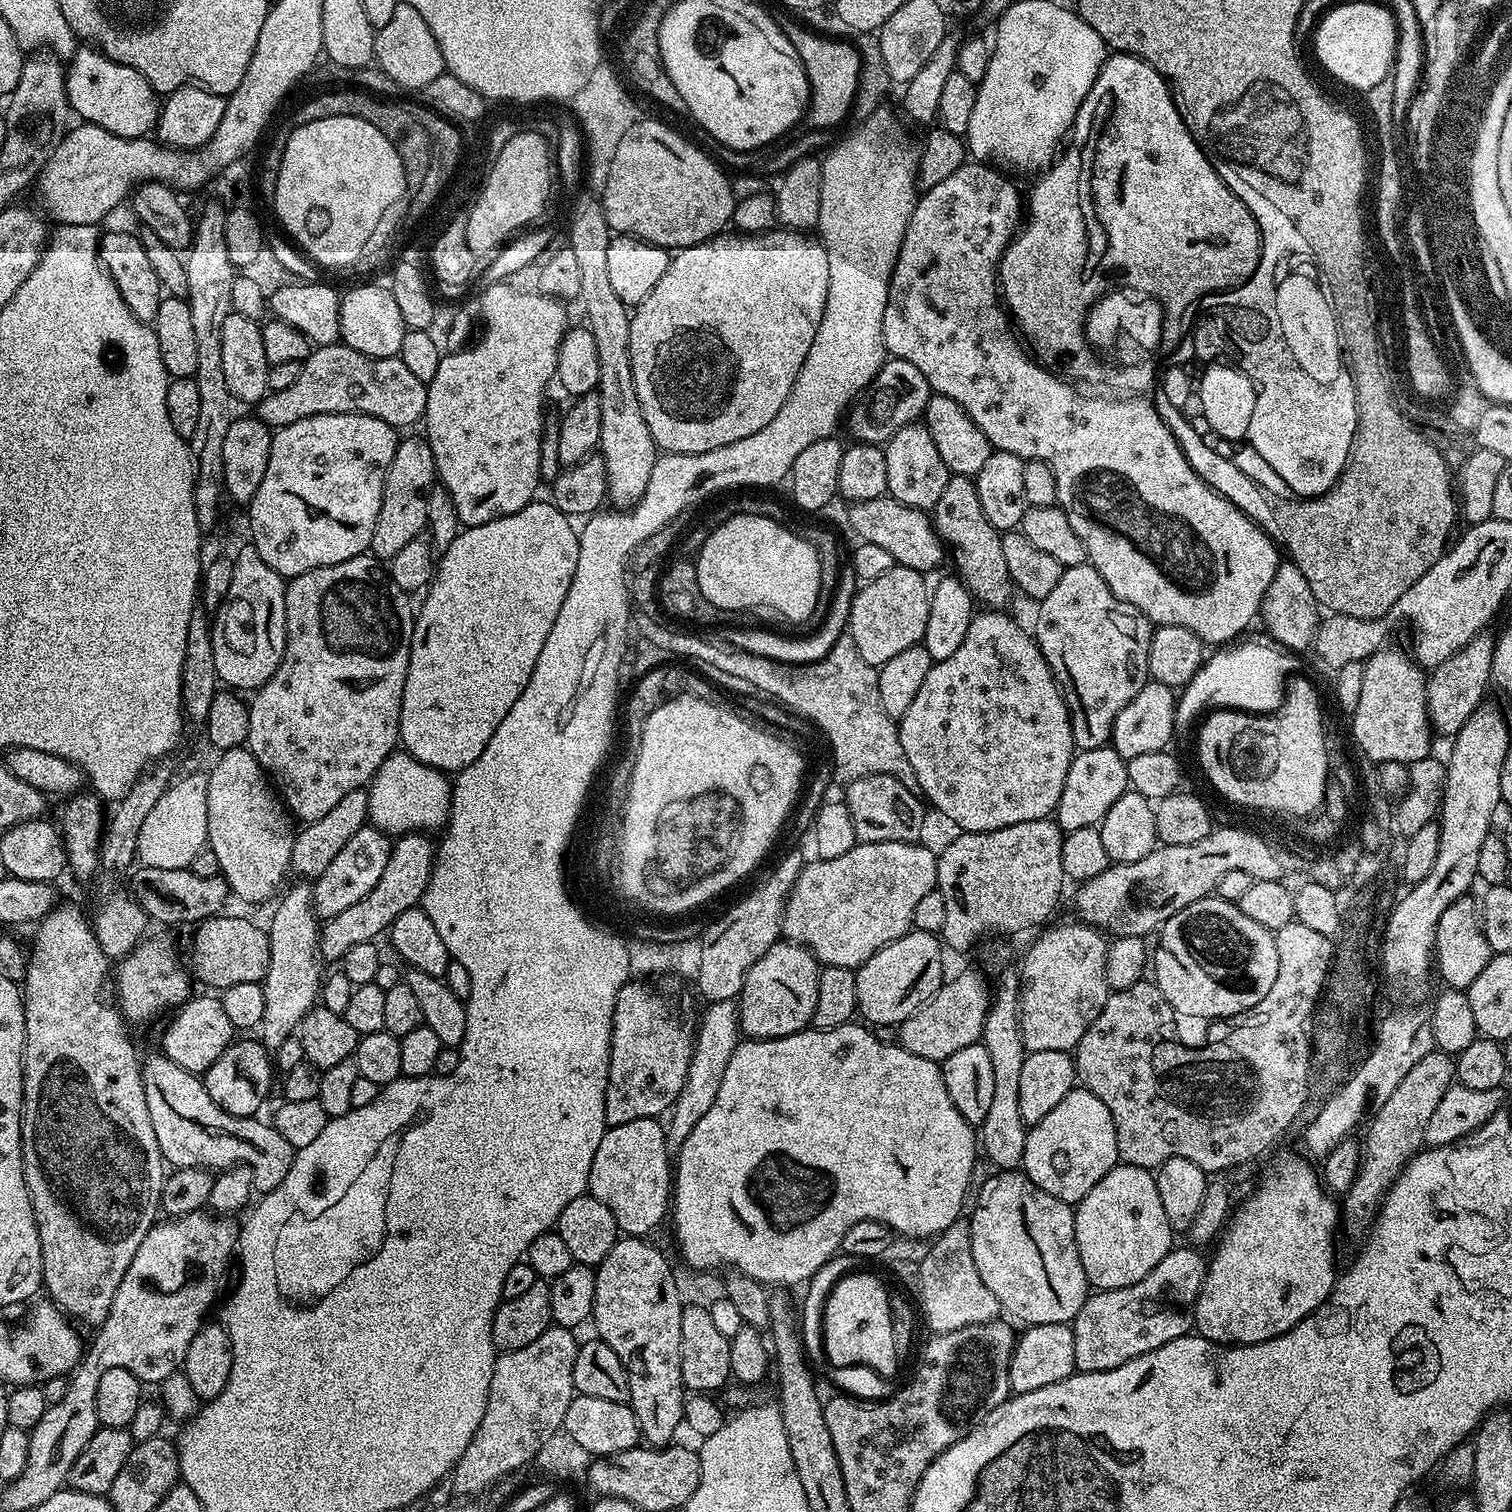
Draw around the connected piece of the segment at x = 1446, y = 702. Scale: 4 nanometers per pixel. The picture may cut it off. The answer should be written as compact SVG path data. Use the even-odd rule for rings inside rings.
M1491 631L1479 632L1474 639L1466 642L1458 654L1446 658L1436 668L1427 673L1424 686L1424 697L1428 703L1428 719L1435 731L1447 738L1454 738L1462 726L1466 726L1466 718L1474 714L1476 707L1490 692L1492 684L1492 659L1496 649L1496 636Z

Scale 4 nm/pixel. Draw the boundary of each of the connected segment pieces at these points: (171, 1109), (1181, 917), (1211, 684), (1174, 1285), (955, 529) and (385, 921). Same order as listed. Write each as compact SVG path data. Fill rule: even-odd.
M157 1054L142 1064L146 1110L150 1114L150 1123L154 1125L154 1138L158 1138L158 1150L173 1169L203 1168L205 1170L223 1170L243 1166L252 1171L252 1186L257 1193L263 1194L274 1190L286 1178L294 1162L296 1152L278 1134L271 1123L263 1124L252 1116L232 1116L222 1110L216 1101L210 1098L204 1081L195 1072L188 1072L178 1066L169 1056Z
M1218 895L1204 896L1178 910L1178 914L1159 929L1159 936L1156 948L1154 944L1154 983L1162 990L1164 1000L1170 1002L1173 1013L1201 1016L1204 1022L1220 1022L1230 1016L1241 1016L1270 994L1270 986L1274 986L1274 978L1278 978L1278 946L1273 929L1242 914L1239 903L1223 900Z
M1248 642L1228 652L1213 657L1211 655L1177 697L1177 725L1182 728L1190 726L1207 710L1235 710L1249 714L1270 714L1276 711L1284 698L1290 675L1299 668L1295 655L1270 646Z
M1192 1246L1173 1247L1171 1252L1142 1278L1142 1282L1134 1282L1134 1286L1126 1286L1118 1290L1096 1290L1089 1295L1088 1301L1078 1310L1078 1314L1070 1321L1074 1334L1074 1362L1077 1372L1101 1372L1114 1370L1114 1366L1122 1366L1122 1362L1130 1362L1130 1358L1138 1358L1143 1352L1158 1350L1158 1346L1166 1346L1174 1338L1182 1338L1193 1331L1196 1318L1198 1294L1204 1285L1204 1275L1208 1273L1208 1260L1204 1252Z
M949 475L946 482L946 490L942 490L942 498L938 498L934 509L934 523L936 531L940 533L945 545L949 549L956 551L956 568L959 579L972 593L973 601L980 600L985 609L988 610L1004 610L1007 609L1008 599L1014 593L1014 585L1008 578L1006 570L1006 558L1002 555L1002 542L1000 537L1002 533L996 529L986 518L986 514L982 514L982 502L978 499L978 490L976 489L975 479L971 476L953 476Z
M423 832L405 833L393 843L392 853L386 862L386 870L382 870L382 878L362 898L362 902L354 902L354 906L342 910L342 914L334 914L334 918L323 921L320 929L319 955L332 962L339 962L350 950L350 946L358 946L358 942L373 942L379 932L387 933L398 918L398 914L406 914L406 910L417 907L426 894L426 886L432 877L432 867L436 861L437 845L432 844L433 837Z

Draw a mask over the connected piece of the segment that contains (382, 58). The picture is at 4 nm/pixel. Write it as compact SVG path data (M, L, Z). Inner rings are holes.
M401 2L394 6L394 15L386 26L375 29L376 51L374 53L375 63L380 63L380 68L400 88L416 88L423 90L434 78L438 78L444 71L444 59L442 50L438 50L438 42L434 34L430 34L430 26L414 6L407 2Z

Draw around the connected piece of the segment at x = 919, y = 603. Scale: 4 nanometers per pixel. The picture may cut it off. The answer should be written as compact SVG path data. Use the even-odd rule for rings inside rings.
M897 566L886 570L882 578L867 581L852 597L847 631L866 662L885 664L894 654L902 654L902 650L923 641L930 599L930 584L924 580L925 573Z

